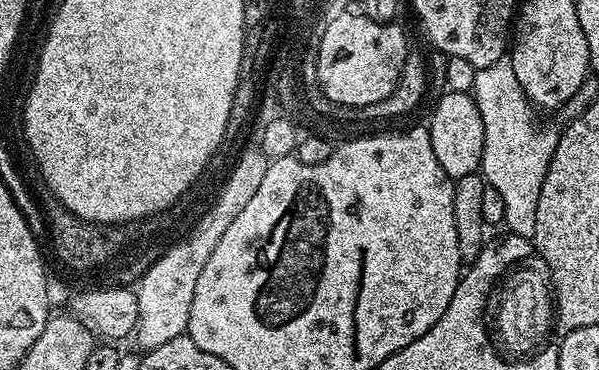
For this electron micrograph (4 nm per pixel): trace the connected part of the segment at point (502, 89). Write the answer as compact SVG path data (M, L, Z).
M504 58L493 62L493 66L478 69L473 95L485 126L481 175L505 201L503 224L506 231L512 236L534 237L537 198L541 198L541 186L555 153L560 129L539 124L536 109L524 94L521 82L517 82L510 59Z

